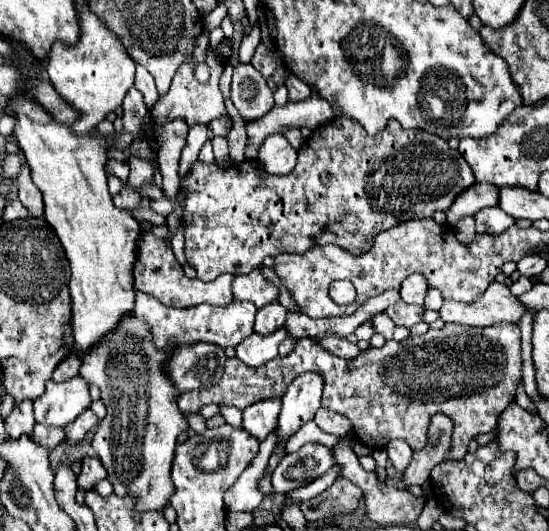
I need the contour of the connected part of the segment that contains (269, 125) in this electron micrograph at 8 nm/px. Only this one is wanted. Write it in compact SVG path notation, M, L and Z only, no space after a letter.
M312 95L300 103L288 103L284 107L274 107L266 117L260 117L248 125L248 145L246 145L246 159L256 159L260 143L270 133L280 133L282 127L308 127L316 129L326 121L336 117L332 105L322 99L320 95Z

